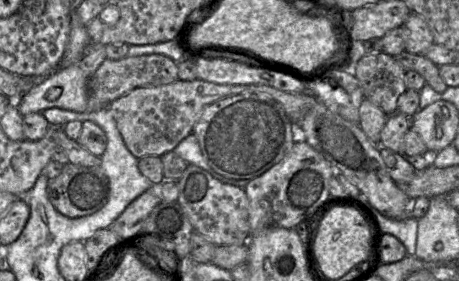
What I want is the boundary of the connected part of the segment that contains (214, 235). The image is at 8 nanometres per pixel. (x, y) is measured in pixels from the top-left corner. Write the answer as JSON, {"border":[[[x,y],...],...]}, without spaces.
{"border":[[[188,164],[177,181],[177,202],[186,214],[194,231],[214,245],[242,245],[250,238],[248,198],[244,189],[213,178],[202,168]]]}

